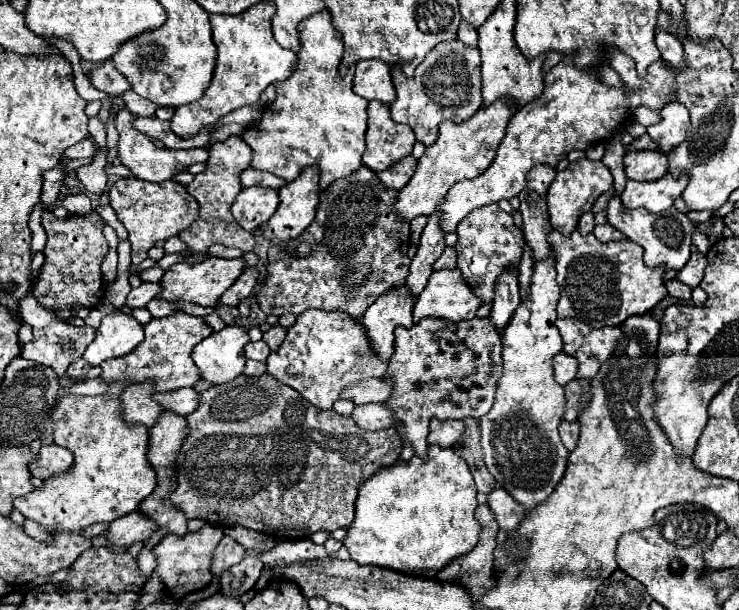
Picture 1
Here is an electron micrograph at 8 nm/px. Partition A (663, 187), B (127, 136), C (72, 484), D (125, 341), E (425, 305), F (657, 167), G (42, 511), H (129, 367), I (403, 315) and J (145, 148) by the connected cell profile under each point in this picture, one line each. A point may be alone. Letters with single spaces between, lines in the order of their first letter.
A
B J
C G
D
E
F
H
I

